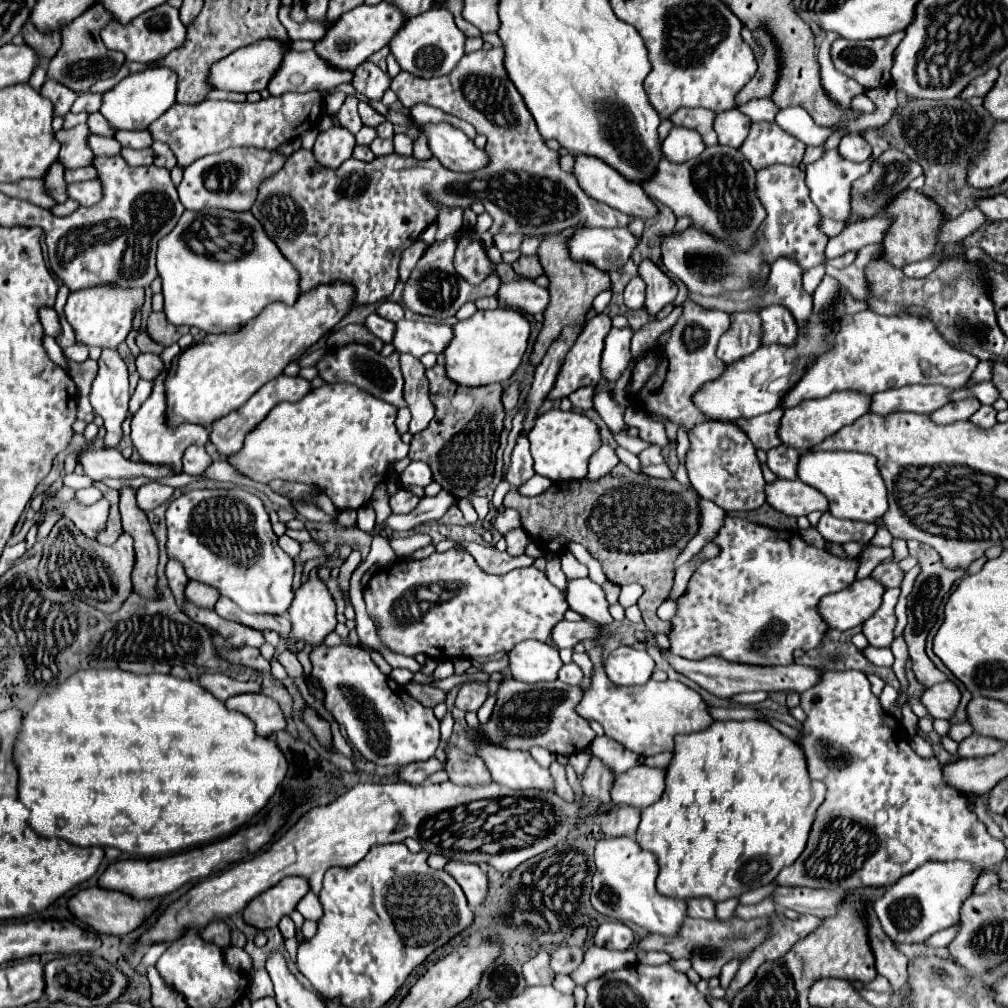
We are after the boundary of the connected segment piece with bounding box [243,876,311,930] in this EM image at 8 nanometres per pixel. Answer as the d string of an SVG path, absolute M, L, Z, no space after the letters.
M301 876L283 878L273 888L255 896L243 910L243 918L247 924L265 930L279 924L283 916L289 916L299 900L311 890L307 880Z

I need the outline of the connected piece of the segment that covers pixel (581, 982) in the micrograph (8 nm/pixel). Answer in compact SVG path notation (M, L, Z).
M591 946L585 950L585 958L579 964L577 972L571 972L571 978L575 986L585 986L587 982L603 976L605 972L613 972L625 966L631 966L637 962L637 952L635 950L625 950L625 952L613 952L607 948Z

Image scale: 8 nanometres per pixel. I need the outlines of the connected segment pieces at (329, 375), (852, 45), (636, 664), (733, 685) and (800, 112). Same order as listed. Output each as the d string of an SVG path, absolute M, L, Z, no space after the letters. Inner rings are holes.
M347 344L341 348L331 348L323 354L323 358L315 364L315 368L319 370L319 378L323 378L327 384L331 382L349 382L355 384L359 388L363 388L365 392L373 394L375 398L381 398L389 404L393 404L395 408L405 408L405 400L403 400L403 376L399 370L399 352L393 352L389 358L383 358L381 354L377 354L373 348L365 346L365 344Z
M895 32L885 38L875 38L875 40L845 40L839 38L831 46L831 58L835 62L835 68L849 78L857 80L865 90L885 86L885 74L887 74L887 86L891 86L891 64L893 64L893 52L897 44L903 40L903 32Z
M619 646L605 658L605 674L617 686L645 684L653 674L653 658L645 650Z
M663 652L663 658L685 678L693 680L695 684L699 684L701 688L705 688L707 692L719 696L719 698L731 698L735 694L741 692L757 692L757 690L765 690L765 692L773 692L773 690L789 690L789 692L805 692L811 688L811 684L815 686L815 682L819 682L821 674L809 666L801 666L801 664L789 664L789 666L749 666L749 664L739 664L739 662L729 662L723 660L719 656L709 656L703 660L687 660L681 656L675 656L671 652Z
M789 106L779 110L775 116L775 124L779 124L785 132L797 136L807 146L823 146L825 140L839 130L839 124L829 128L817 126L807 110L803 110L801 106Z

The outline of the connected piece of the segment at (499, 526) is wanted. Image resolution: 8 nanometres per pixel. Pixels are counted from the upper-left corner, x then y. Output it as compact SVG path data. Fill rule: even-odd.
M506 508L500 512L494 522L494 527L504 536L508 531L514 528L521 528L521 521L519 513L512 509Z

